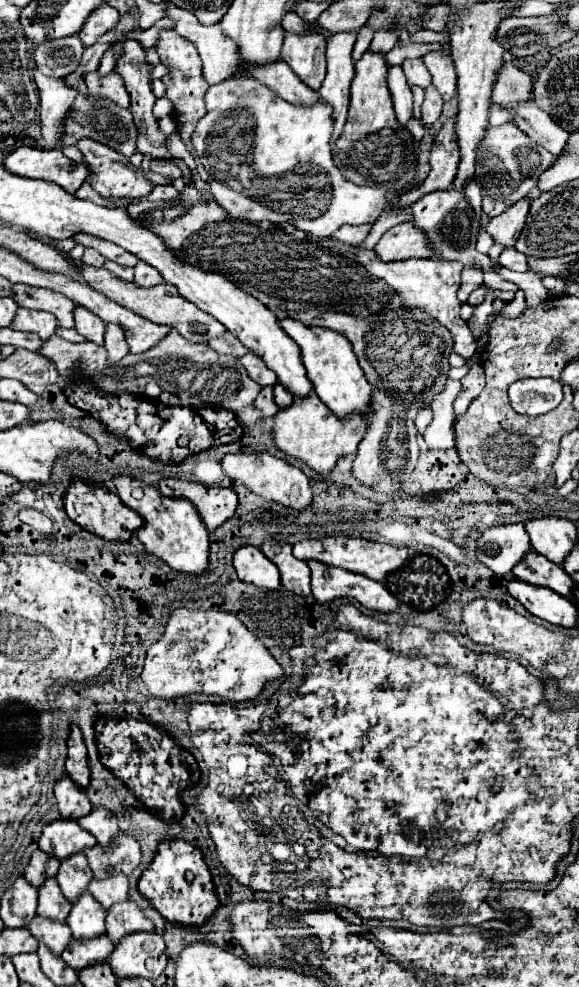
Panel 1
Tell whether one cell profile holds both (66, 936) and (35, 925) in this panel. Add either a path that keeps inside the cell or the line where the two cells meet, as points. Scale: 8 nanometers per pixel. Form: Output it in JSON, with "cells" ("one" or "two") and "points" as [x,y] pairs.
{"cells":"one","points":[[51,932]]}

